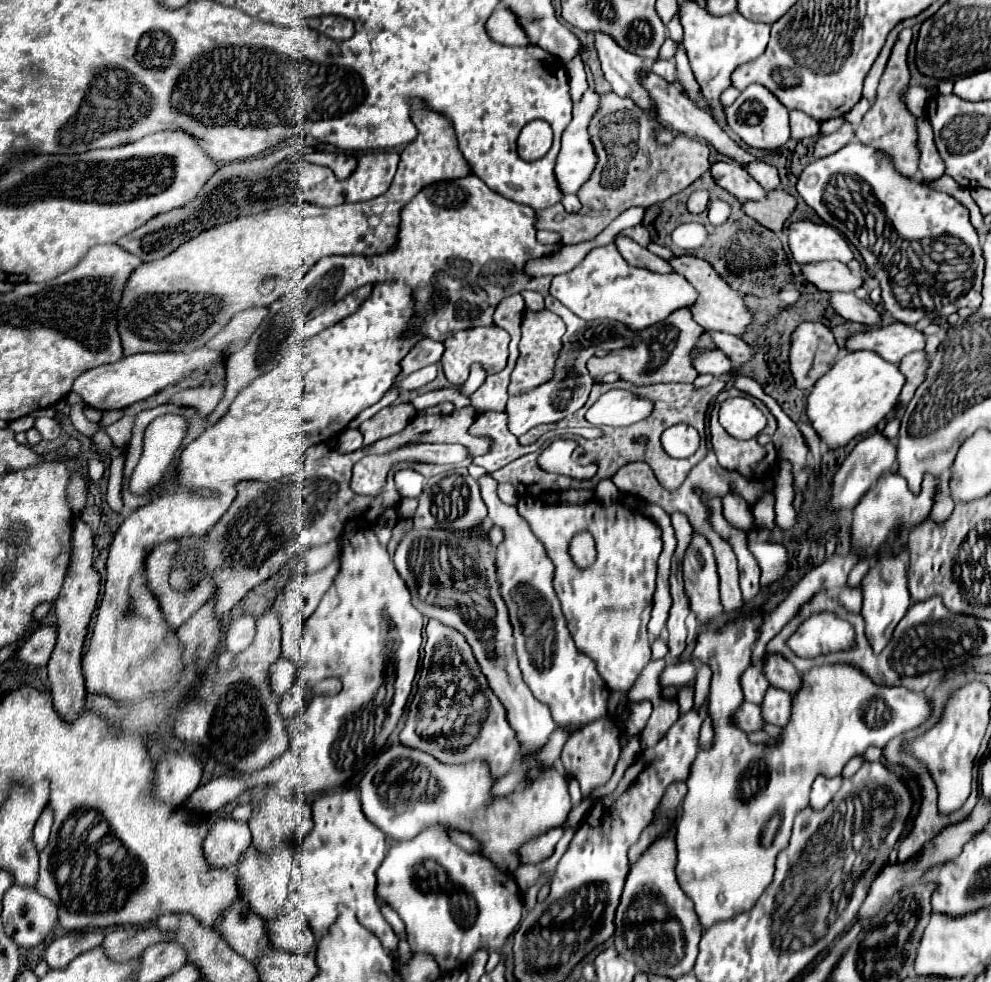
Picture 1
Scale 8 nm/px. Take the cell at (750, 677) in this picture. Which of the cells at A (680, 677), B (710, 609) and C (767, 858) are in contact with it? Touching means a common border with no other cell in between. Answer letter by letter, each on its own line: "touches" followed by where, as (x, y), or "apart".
A: apart
B: apart
C: touches (740, 682)

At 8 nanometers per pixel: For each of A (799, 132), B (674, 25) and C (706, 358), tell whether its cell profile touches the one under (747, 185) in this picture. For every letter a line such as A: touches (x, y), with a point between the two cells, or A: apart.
A: apart
B: apart
C: apart

